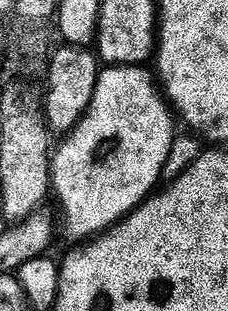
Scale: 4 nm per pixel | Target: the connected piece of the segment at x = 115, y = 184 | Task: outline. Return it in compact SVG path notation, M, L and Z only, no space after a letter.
M139 65L101 68L88 110L80 118L76 128L67 134L60 150L55 150L51 188L64 207L69 231L76 237L84 237L80 239L91 239L110 229L116 222L124 220L148 200L161 184L164 164L170 155L172 141L178 136L178 130L172 122L173 110L157 78L153 74L152 78L146 70L147 68Z

